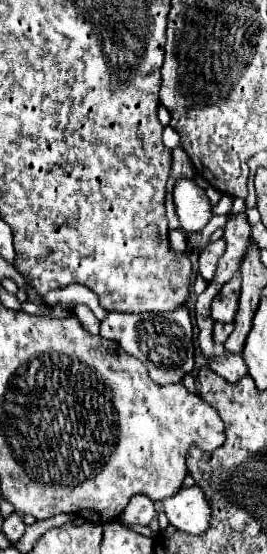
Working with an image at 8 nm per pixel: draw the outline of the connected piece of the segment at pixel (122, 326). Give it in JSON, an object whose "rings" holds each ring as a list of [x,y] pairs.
{"rings":[[[186,307],[174,311],[172,315],[118,315],[108,313],[106,319],[100,323],[100,335],[104,339],[118,341],[118,345],[132,357],[144,361],[148,367],[150,377],[164,385],[164,383],[178,383],[186,373],[194,369],[194,347],[192,347],[192,321]]]}

